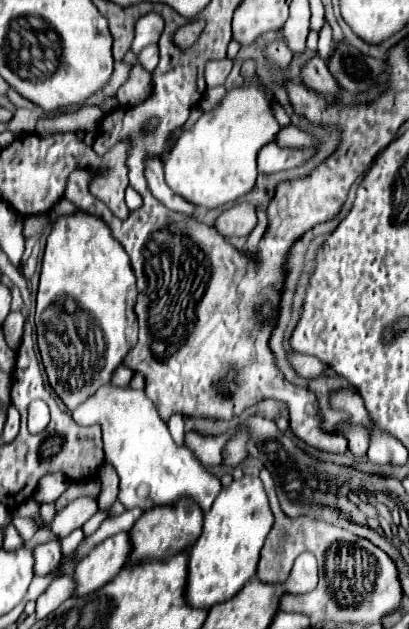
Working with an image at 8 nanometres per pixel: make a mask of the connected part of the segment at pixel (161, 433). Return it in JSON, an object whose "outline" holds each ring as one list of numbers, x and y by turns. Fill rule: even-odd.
{"outline":[[112,385,100,387,86,403,82,403,72,419,80,425,100,425,104,441,104,459,112,463,120,477,120,503,126,509,152,509,156,505,174,503,178,497,192,497,204,511,212,507,222,485,220,479,208,473,186,447,172,441,166,423,160,419,154,403,136,389,120,389]]}

